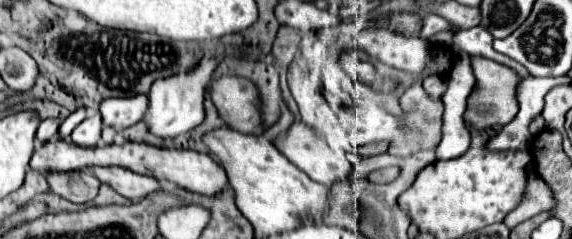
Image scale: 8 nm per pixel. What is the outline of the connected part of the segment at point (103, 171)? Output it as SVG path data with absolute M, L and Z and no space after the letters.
M114 166L114 168L92 168L92 174L102 182L112 186L118 194L130 198L132 202L142 200L146 194L160 190L160 184L150 178L150 176L142 176L142 174L134 174L132 170Z

